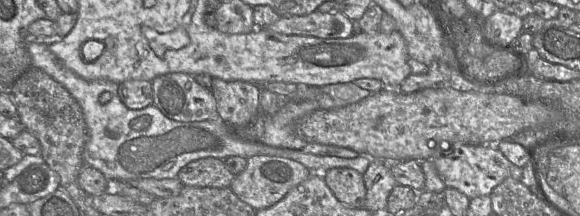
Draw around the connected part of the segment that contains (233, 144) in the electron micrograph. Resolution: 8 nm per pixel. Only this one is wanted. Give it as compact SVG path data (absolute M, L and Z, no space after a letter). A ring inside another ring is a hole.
M30 43L27 50L31 57L31 66L39 68L50 75L55 81L64 86L80 105L88 128L88 141L83 151L83 161L100 171L110 182L132 182L139 179L173 179L178 177L179 171L190 162L212 157L225 159L229 156L250 158L258 155L278 156L292 159L303 164L311 174L322 174L332 168L352 168L364 174L372 162L367 156L359 155L355 158L342 158L337 156L318 156L302 150L272 147L257 141L246 140L238 136L231 126L219 117L199 122L180 122L166 117L156 106L149 105L140 110L127 108L119 98L118 84L109 80L100 79L88 81L71 70L67 69L60 60L50 51L49 45ZM103 92L111 94L111 99L106 104L99 103L99 96Z

